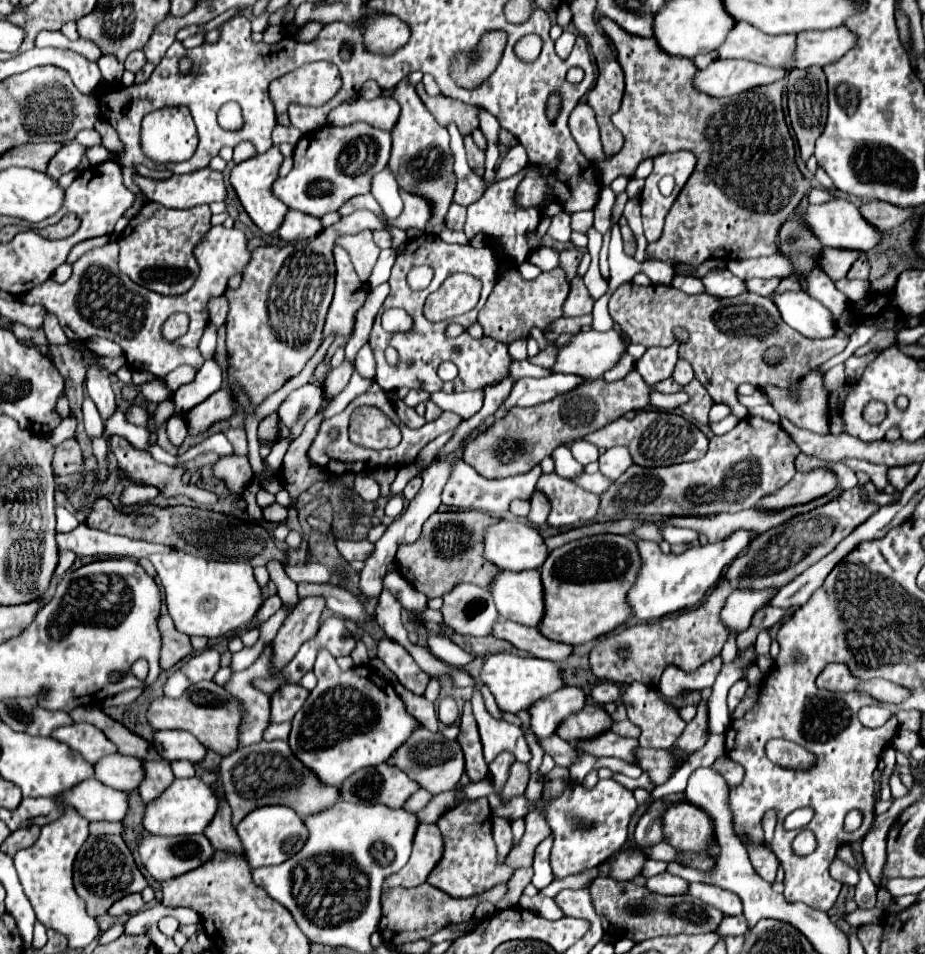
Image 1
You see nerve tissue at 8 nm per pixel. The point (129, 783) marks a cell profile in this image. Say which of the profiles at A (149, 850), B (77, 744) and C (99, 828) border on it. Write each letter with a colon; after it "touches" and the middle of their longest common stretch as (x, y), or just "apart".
A: apart
B: touches (105, 756)
C: apart

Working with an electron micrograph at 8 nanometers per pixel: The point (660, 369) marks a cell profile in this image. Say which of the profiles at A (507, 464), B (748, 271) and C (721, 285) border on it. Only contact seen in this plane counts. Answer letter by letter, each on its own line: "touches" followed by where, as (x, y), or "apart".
A: touches (642, 378)
B: apart
C: apart

